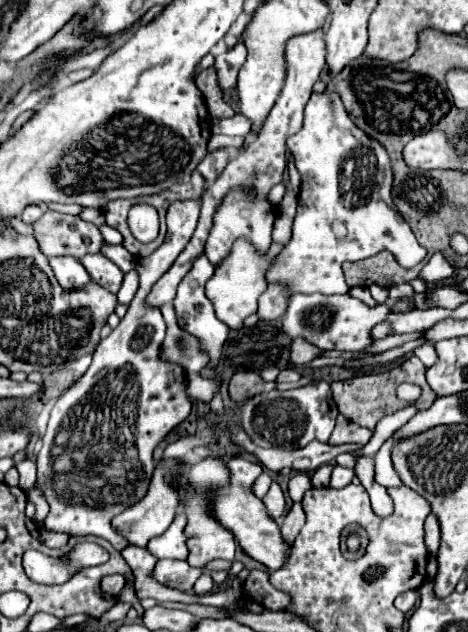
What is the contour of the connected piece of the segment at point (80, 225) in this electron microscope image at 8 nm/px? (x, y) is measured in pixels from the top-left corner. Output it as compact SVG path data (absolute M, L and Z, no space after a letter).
M46 210L34 224L36 240L44 256L74 256L96 254L104 246L104 238L96 224L78 216Z

